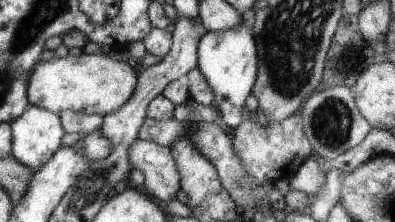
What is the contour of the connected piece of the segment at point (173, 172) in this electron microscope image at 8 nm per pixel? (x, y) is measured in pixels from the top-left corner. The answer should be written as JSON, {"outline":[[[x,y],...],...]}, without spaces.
{"outline":[[[137,138],[129,156],[134,168],[144,172],[143,189],[149,198],[161,205],[176,199],[181,177],[169,147]]]}

